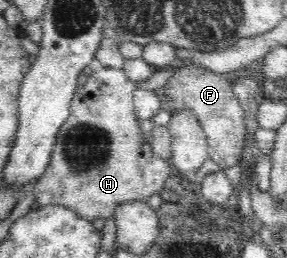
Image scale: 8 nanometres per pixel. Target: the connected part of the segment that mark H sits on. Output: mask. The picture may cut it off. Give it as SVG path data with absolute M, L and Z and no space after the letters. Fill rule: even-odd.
M103 67L87 76L86 83L75 92L71 100L70 116L58 131L49 165L35 185L34 201L38 207L62 205L87 221L107 221L114 215L117 205L131 201L147 202L149 197L161 194L165 181L175 173L163 157L156 157L145 141L146 135L135 114L135 90L135 82L127 77L123 69Z

